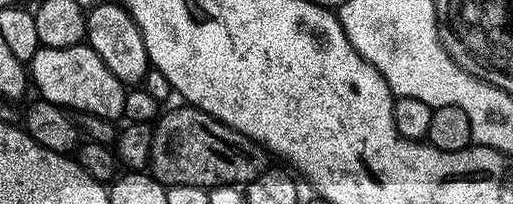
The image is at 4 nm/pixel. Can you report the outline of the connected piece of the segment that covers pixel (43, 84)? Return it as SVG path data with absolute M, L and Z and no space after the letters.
M88 43L62 49L42 47L37 50L33 60L28 62L27 69L32 84L37 84L37 89L41 92L40 96L63 110L78 115L90 113L114 119L124 114L126 86L118 77L111 75L111 71L107 71L107 63L99 59L99 55Z

